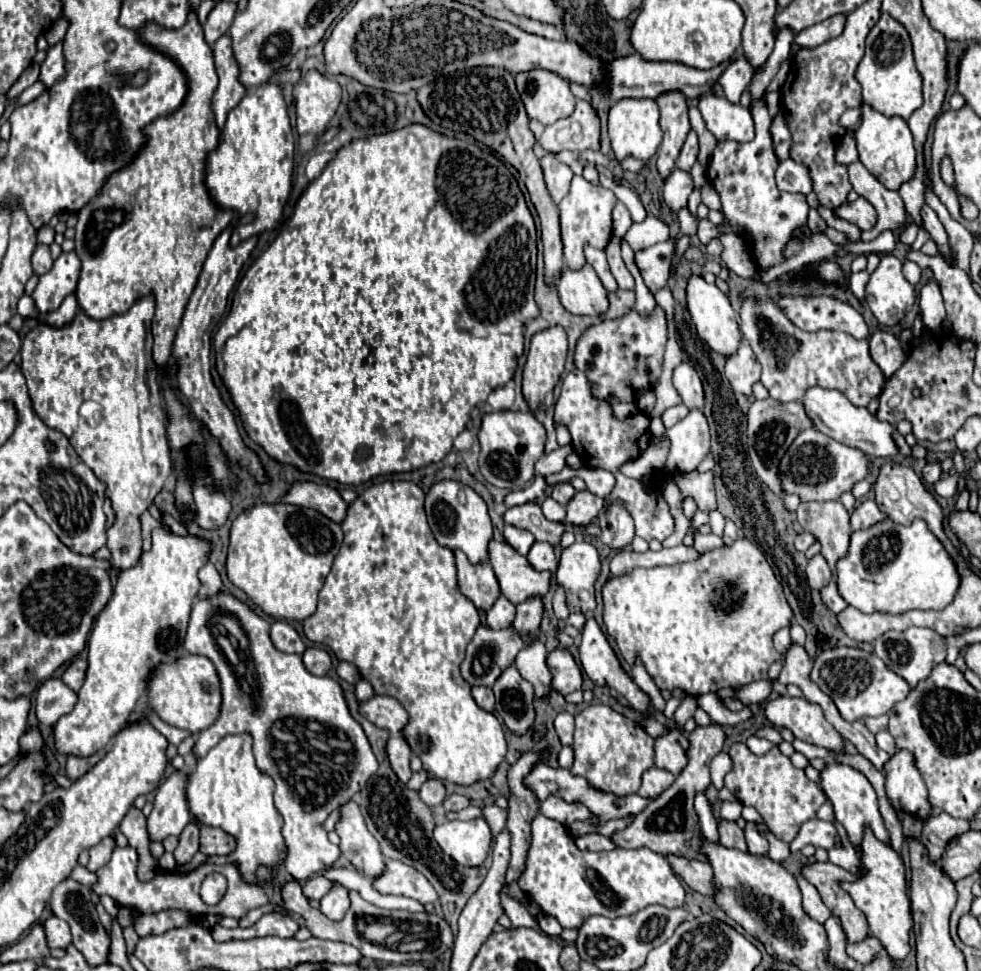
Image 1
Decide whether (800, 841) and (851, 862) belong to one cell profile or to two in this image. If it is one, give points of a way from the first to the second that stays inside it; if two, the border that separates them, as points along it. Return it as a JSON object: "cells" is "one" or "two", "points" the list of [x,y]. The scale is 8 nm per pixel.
{"cells":"two","points":[[828,851],[830,851],[832,848],[835,848],[838,845],[839,834],[833,822]]}

